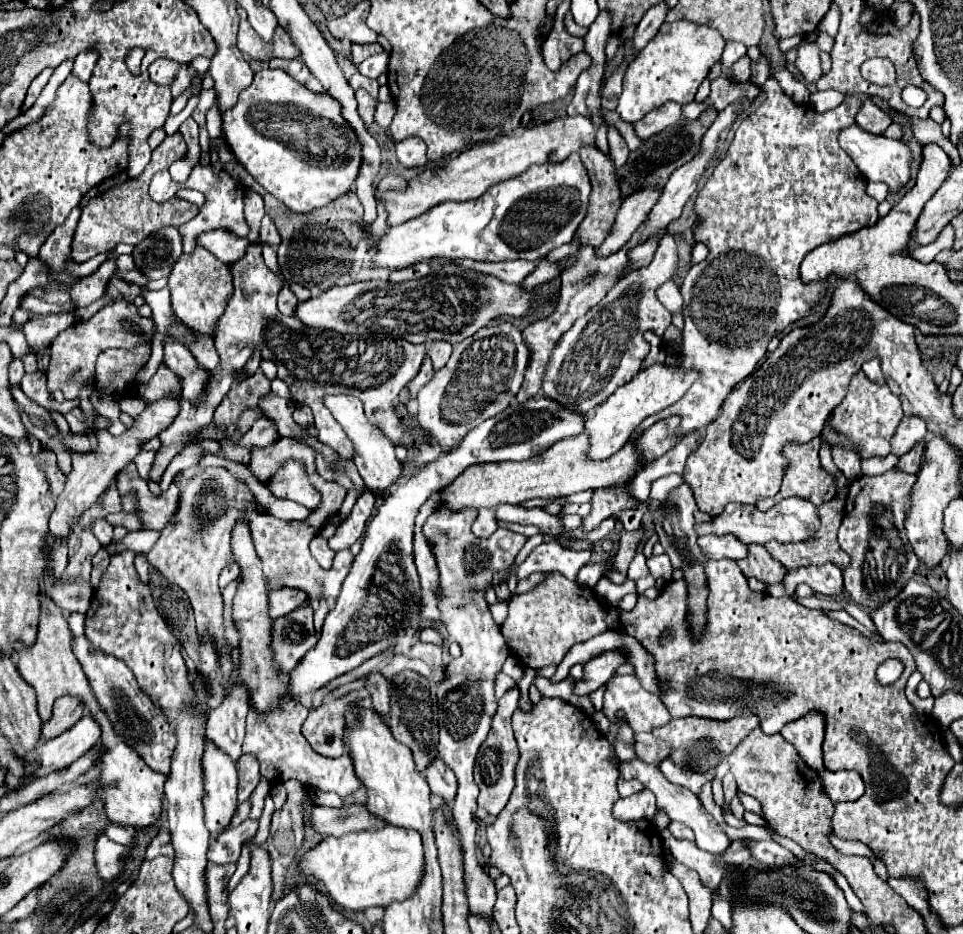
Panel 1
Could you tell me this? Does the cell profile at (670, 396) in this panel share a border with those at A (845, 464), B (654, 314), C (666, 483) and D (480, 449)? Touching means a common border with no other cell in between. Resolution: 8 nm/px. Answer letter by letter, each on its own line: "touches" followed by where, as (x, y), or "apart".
A: apart
B: touches (614, 391)
C: apart
D: touches (584, 422)

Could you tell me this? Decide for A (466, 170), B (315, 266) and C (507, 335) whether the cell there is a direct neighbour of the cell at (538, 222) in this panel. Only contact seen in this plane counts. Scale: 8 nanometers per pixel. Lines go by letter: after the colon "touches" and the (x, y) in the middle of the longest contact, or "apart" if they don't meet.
A: touches (486, 190)
B: touches (379, 241)
C: apart

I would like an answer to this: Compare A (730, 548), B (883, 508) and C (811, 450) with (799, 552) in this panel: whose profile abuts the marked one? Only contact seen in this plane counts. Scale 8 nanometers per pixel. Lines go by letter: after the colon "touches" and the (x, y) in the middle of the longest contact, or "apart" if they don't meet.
A: apart
B: touches (838, 532)
C: touches (829, 500)

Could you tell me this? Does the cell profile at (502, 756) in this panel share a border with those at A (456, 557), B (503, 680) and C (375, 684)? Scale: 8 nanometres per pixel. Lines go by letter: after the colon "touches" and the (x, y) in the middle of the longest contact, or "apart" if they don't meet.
A: touches (477, 753)
B: touches (505, 691)
C: apart

